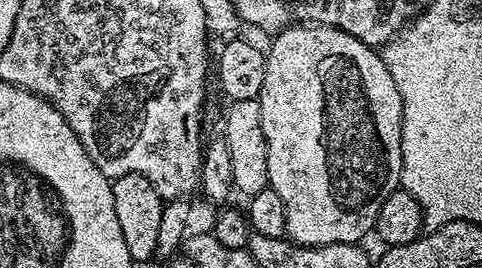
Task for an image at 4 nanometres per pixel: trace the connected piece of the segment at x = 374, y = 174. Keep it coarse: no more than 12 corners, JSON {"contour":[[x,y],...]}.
{"contour":[[299,21],[261,129],[286,238],[358,244],[400,190],[376,48]]}

